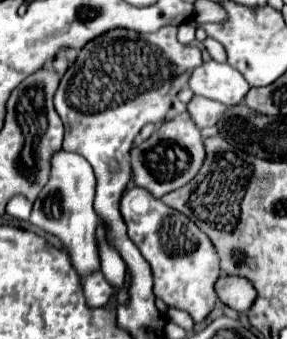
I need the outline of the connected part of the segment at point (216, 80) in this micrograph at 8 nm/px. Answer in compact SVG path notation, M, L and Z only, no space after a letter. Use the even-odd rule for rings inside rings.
M213 59L205 61L193 71L189 87L195 95L215 99L225 105L243 103L247 91L251 89L237 69L231 69L229 63L217 63Z

